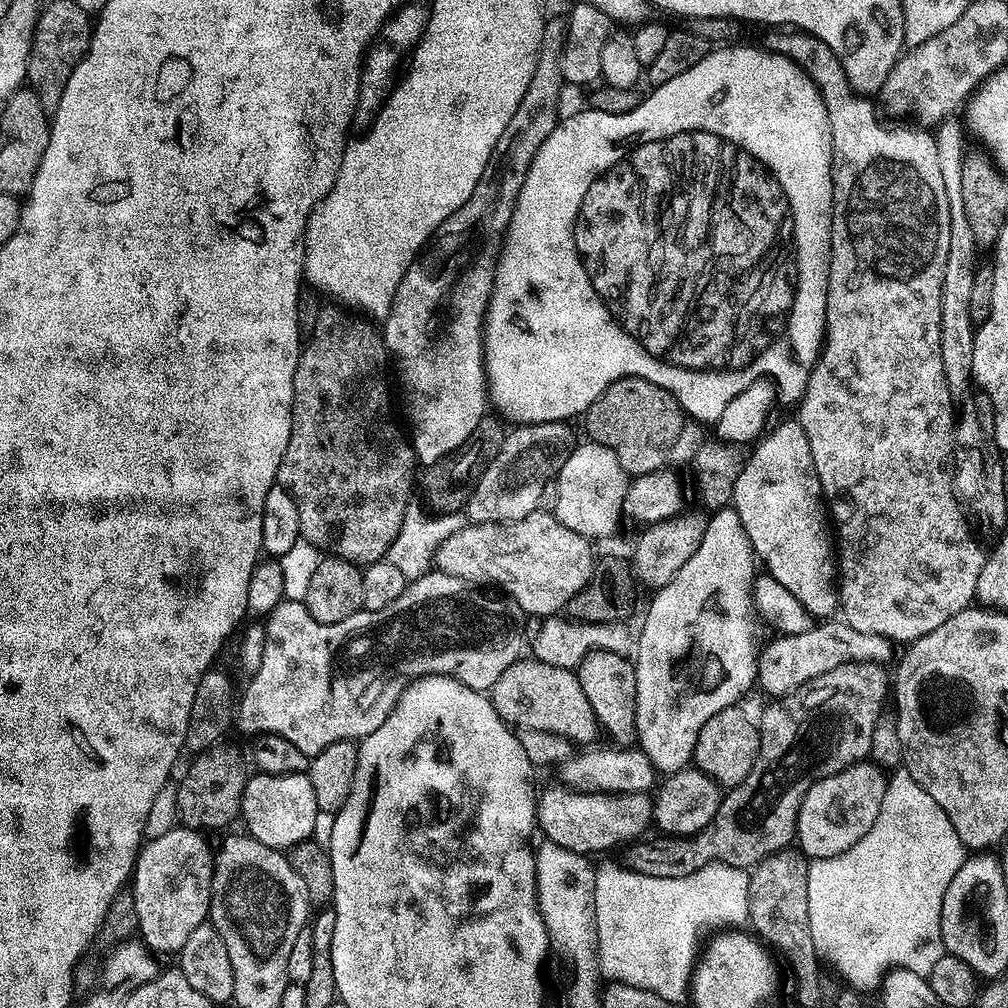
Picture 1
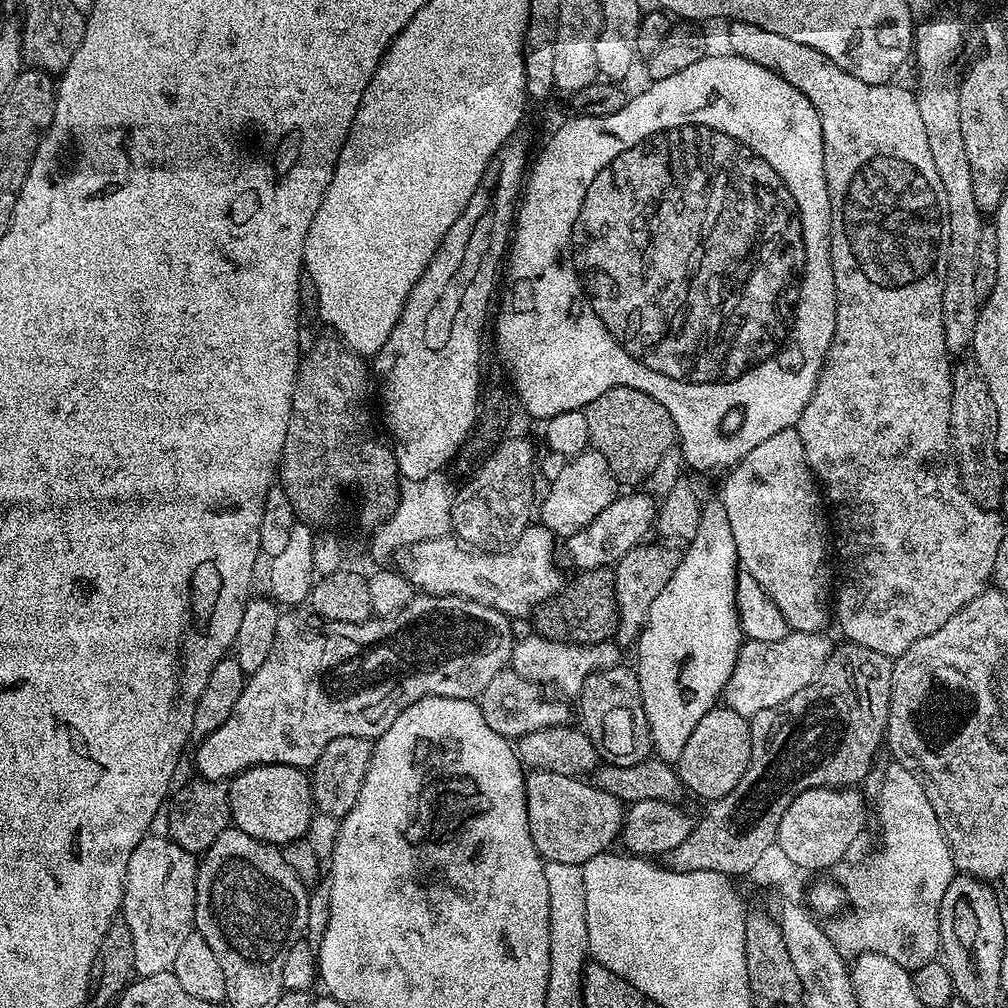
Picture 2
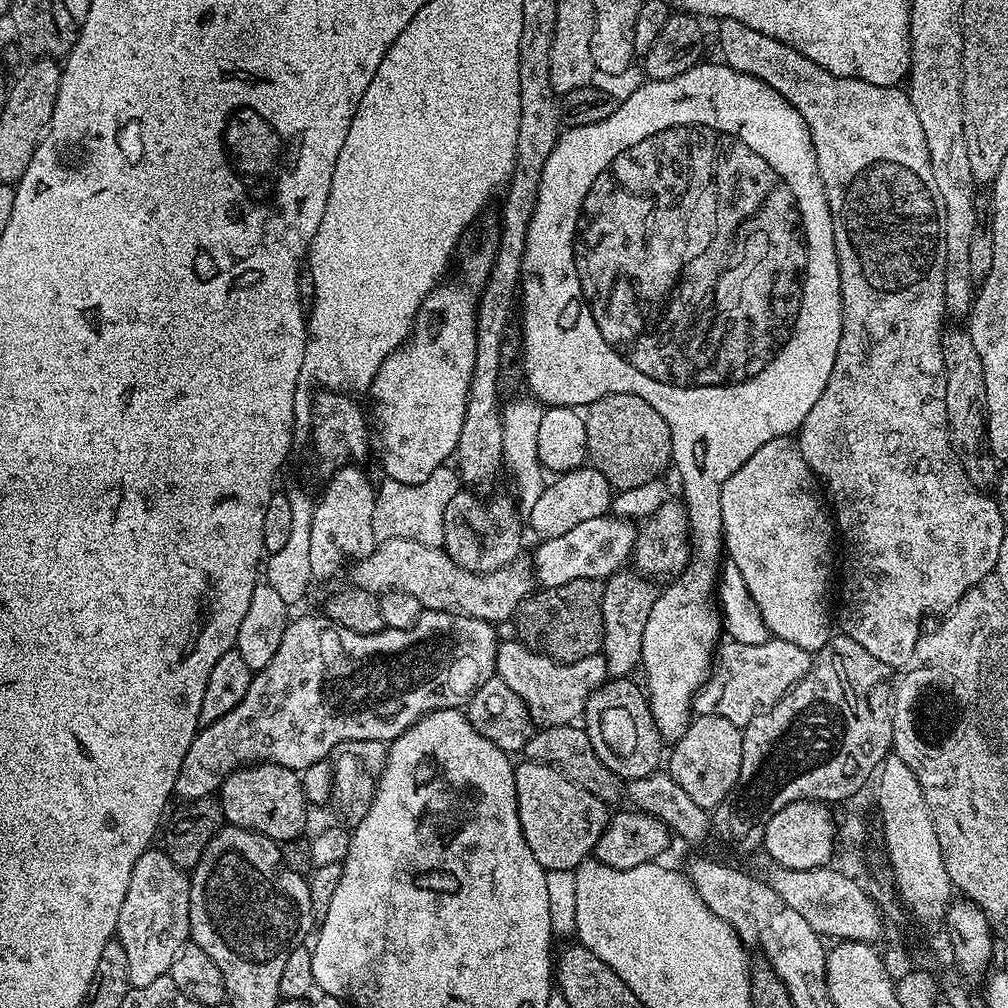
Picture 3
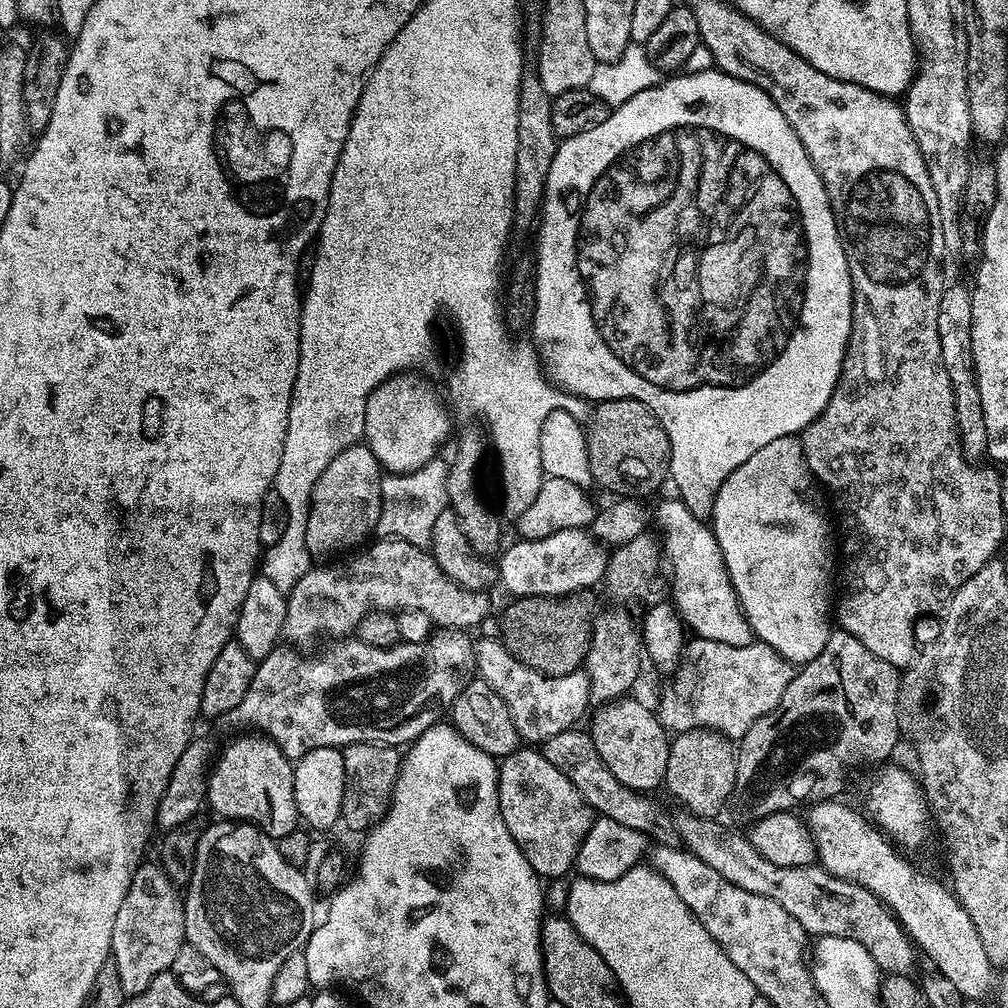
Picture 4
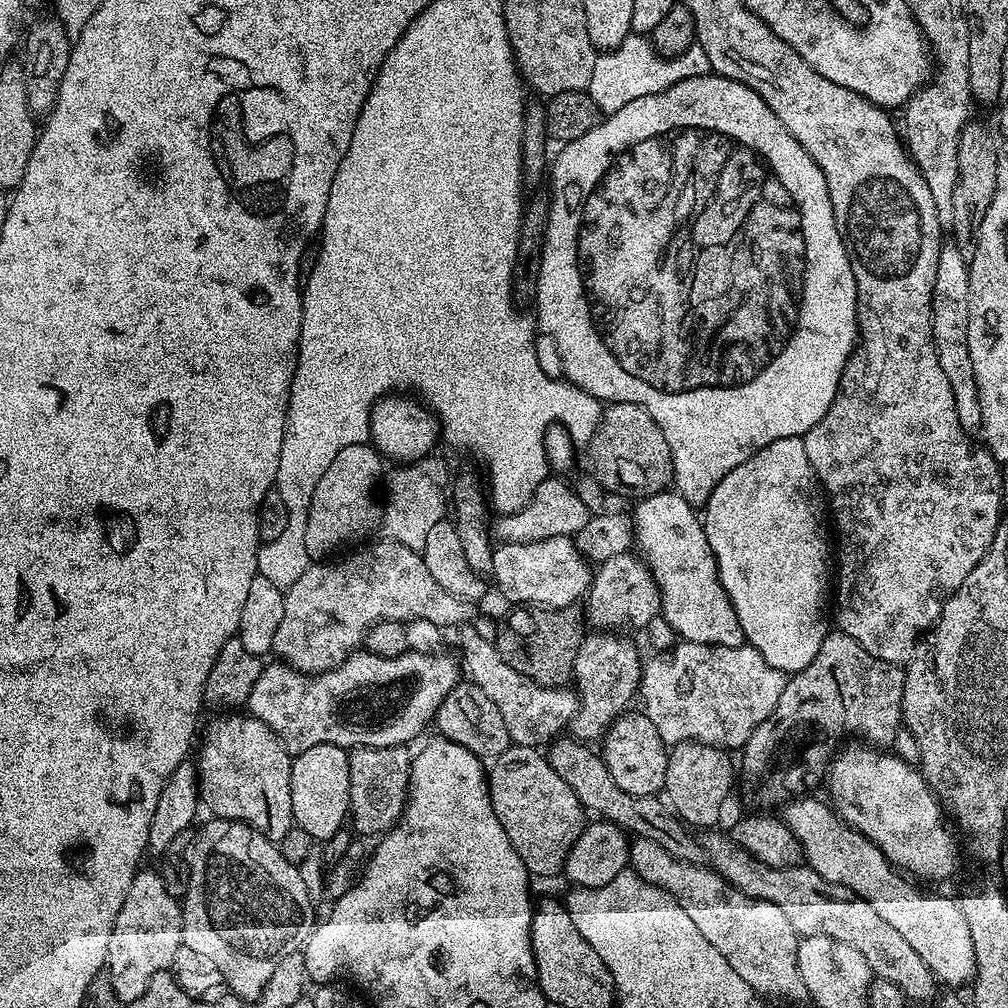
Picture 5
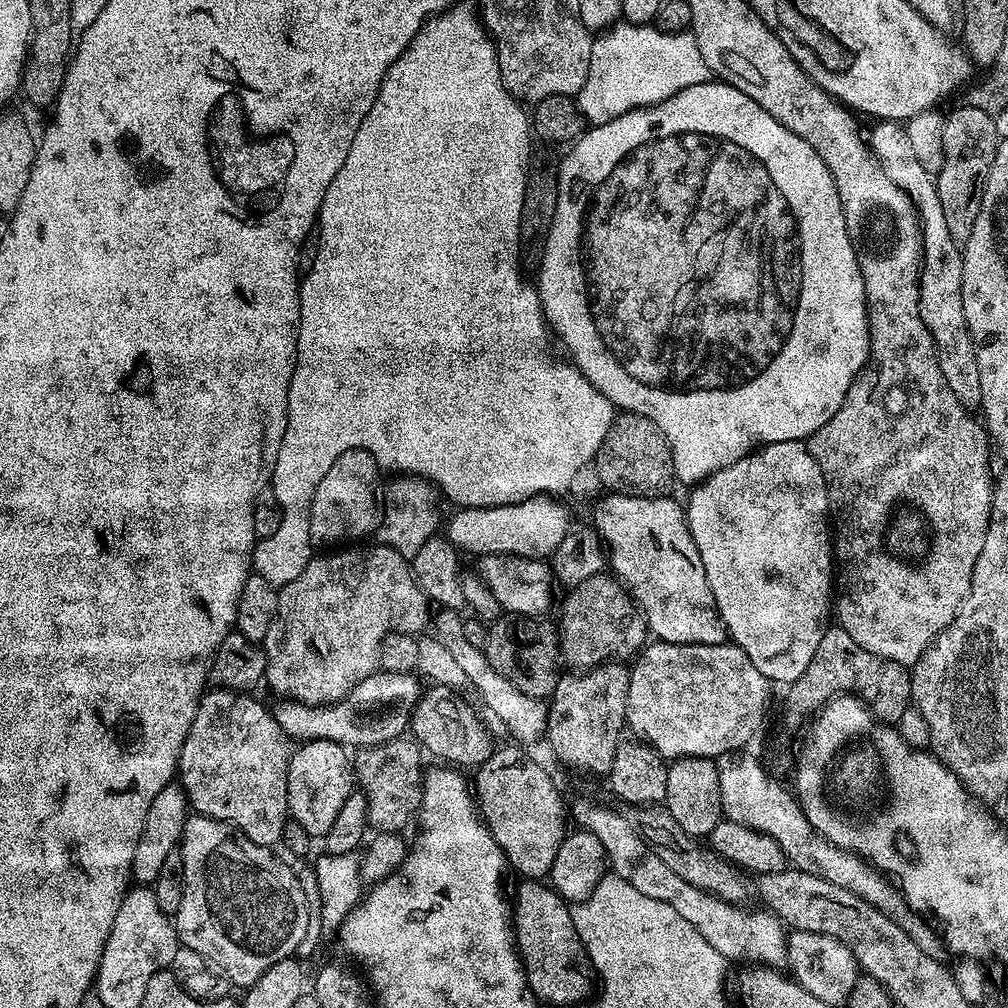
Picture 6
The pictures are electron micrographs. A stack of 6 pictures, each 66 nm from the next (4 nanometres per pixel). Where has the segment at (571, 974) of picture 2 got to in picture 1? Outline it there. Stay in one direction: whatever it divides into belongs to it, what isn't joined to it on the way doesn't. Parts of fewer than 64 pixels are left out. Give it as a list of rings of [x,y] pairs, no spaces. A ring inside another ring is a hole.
[[[543,841],[541,845],[535,851],[537,904],[551,949],[568,961],[573,974],[564,990],[572,992],[576,1004],[586,1004],[588,996],[592,996],[592,1000],[600,1000],[594,906],[595,865],[589,857],[578,855],[557,844]]]

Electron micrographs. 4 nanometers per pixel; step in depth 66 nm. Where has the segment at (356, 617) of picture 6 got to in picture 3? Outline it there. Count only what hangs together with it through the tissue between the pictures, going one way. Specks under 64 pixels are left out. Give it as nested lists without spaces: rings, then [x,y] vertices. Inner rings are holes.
[[[394,538],[384,543],[377,543],[376,549],[364,560],[355,561],[351,583],[357,588],[364,588],[368,592],[383,594],[389,590],[405,592],[413,598],[418,598],[421,609],[433,612],[460,612],[464,616],[482,618],[489,622],[498,620],[512,620],[516,615],[516,607],[522,603],[533,591],[533,569],[517,562],[507,568],[499,568],[493,572],[471,572],[463,564],[455,564],[444,551],[443,547],[423,545],[406,538]]]

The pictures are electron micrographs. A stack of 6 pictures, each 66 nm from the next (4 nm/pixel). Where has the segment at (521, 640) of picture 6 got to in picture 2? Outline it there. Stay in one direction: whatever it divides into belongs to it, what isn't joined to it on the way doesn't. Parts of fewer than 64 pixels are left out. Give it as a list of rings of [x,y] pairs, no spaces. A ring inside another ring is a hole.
[[[611,567],[590,569],[576,574],[556,596],[541,604],[534,613],[535,631],[547,640],[563,644],[600,644],[616,631],[616,591]]]

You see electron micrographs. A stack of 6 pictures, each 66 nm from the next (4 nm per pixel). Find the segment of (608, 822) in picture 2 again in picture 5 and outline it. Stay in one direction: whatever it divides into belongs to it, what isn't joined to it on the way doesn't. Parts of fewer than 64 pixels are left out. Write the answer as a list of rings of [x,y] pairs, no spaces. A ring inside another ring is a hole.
[[[517,744],[495,757],[493,764],[496,765],[493,768],[491,765],[487,773],[488,793],[498,822],[502,822],[510,846],[514,846],[518,858],[522,858],[528,873],[533,877],[559,877],[574,842],[578,842],[585,830],[586,810],[574,790],[553,770],[547,755],[538,753],[536,748]]]

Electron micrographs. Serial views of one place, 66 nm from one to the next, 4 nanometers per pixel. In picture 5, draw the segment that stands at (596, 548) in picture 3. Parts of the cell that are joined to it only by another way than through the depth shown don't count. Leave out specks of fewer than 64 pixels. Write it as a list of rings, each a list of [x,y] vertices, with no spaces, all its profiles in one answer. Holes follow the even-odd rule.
[[[555,536],[536,543],[501,543],[493,551],[492,578],[503,596],[516,606],[573,607],[578,602],[576,600],[587,593],[594,575],[589,561],[578,551],[575,539],[569,536]]]

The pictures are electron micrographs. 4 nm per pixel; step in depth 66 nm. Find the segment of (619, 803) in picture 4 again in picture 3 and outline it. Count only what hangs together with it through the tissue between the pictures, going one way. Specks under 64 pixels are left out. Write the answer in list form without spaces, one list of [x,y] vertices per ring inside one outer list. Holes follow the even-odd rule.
[[[575,723],[550,724],[540,726],[533,731],[532,737],[526,742],[523,755],[533,760],[535,764],[548,764],[556,768],[567,780],[582,786],[582,790],[590,790],[594,798],[602,803],[615,806],[622,796],[622,781],[609,770],[598,758],[587,732]]]

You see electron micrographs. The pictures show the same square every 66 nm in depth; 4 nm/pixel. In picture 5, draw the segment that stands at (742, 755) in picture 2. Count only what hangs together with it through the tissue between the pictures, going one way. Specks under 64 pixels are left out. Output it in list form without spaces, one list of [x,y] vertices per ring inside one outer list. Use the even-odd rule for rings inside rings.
[[[687,740],[685,744],[675,745],[669,751],[668,765],[666,766],[666,782],[664,783],[663,795],[670,805],[671,811],[685,825],[696,830],[712,830],[717,827],[720,820],[720,807],[732,788],[732,760],[727,751],[722,748],[714,748],[710,744],[700,744],[697,740]]]

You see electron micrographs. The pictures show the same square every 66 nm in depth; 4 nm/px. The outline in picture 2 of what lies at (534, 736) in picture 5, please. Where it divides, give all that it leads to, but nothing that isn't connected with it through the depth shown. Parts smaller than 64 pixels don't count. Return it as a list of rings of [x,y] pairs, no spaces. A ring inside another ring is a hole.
[[[535,634],[525,641],[517,640],[513,643],[510,668],[537,686],[549,684],[550,687],[557,688],[561,692],[557,692],[561,697],[576,698],[579,697],[582,686],[586,678],[590,678],[590,674],[615,668],[621,663],[620,652],[622,652],[621,645],[611,639],[604,640],[600,644],[563,644]]]

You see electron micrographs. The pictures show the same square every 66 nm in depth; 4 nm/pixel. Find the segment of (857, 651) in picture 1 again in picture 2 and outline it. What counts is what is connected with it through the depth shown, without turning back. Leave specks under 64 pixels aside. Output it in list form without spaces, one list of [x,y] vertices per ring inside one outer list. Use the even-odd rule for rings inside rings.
[[[793,632],[774,642],[748,640],[740,649],[734,670],[724,688],[723,707],[734,710],[745,718],[757,716],[762,710],[770,710],[786,698],[794,698],[798,690],[807,686],[828,662],[834,649],[824,632]]]

